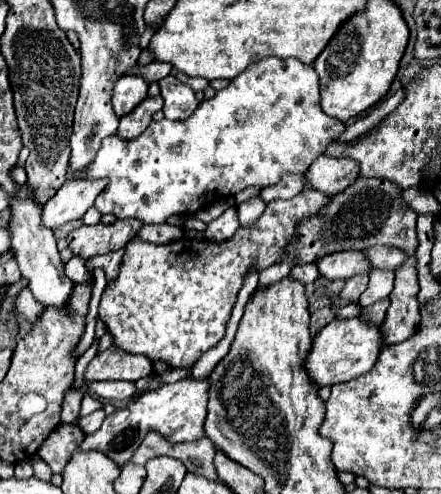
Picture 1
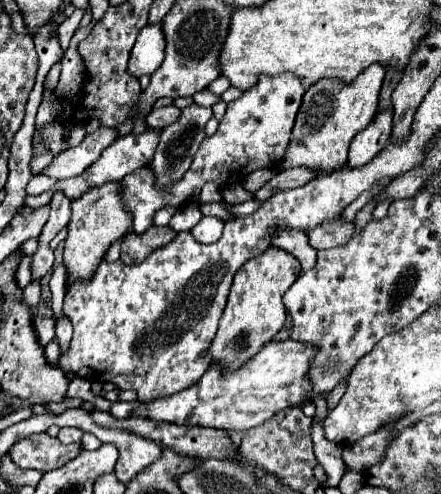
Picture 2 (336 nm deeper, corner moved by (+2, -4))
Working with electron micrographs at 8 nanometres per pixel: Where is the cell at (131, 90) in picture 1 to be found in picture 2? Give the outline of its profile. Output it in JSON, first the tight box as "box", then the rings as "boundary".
{"box":[127,24,165,80],"boundary":[[[161,24],[145,26],[139,32],[137,42],[131,50],[127,72],[137,80],[141,76],[151,76],[163,62],[163,50],[165,50],[165,40]]]}

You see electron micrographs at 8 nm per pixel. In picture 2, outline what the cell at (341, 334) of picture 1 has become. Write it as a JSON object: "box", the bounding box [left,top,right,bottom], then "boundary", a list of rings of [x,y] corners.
{"box":[133,340,317,432],"boundary":[[[273,340],[263,346],[257,358],[251,358],[249,364],[241,366],[241,370],[219,376],[219,368],[211,366],[201,376],[201,382],[193,384],[189,390],[183,390],[181,394],[171,394],[169,398],[157,398],[141,406],[141,410],[137,410],[137,414],[133,416],[147,416],[159,422],[201,424],[209,428],[245,432],[267,422],[269,418],[273,418],[273,414],[293,406],[301,406],[311,398],[313,382],[309,378],[309,370],[315,356],[317,346],[305,346],[303,342],[295,340]]]}

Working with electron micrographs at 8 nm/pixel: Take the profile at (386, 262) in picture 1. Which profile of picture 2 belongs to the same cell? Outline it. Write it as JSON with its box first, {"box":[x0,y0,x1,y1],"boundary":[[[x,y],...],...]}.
{"box":[307,218,353,250],"boundary":[[[337,218],[333,222],[323,222],[321,226],[309,230],[307,234],[309,234],[309,244],[315,250],[345,246],[353,236],[353,222],[343,222],[341,218]]]}

